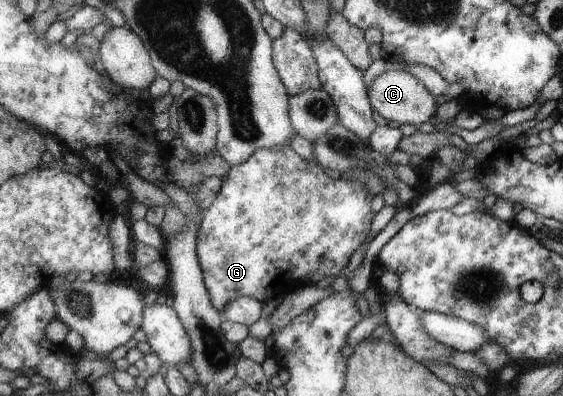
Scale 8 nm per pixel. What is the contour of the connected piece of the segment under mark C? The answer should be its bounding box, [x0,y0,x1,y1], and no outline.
[368,70,437,126]

